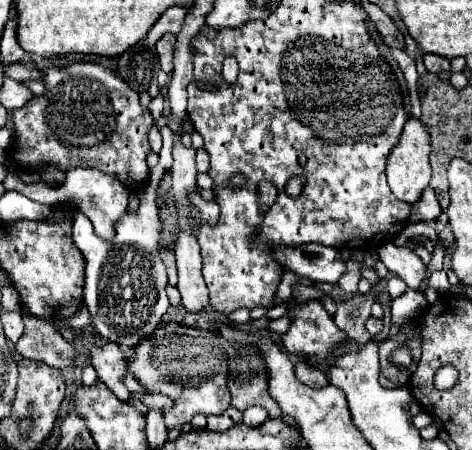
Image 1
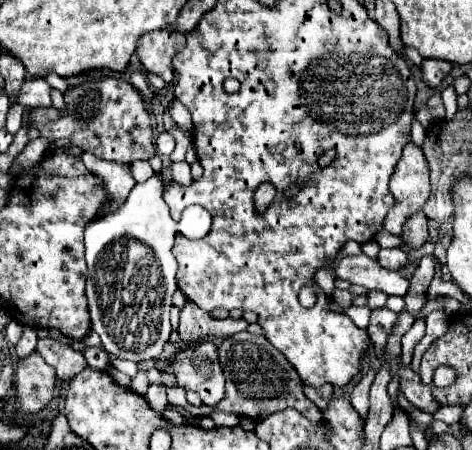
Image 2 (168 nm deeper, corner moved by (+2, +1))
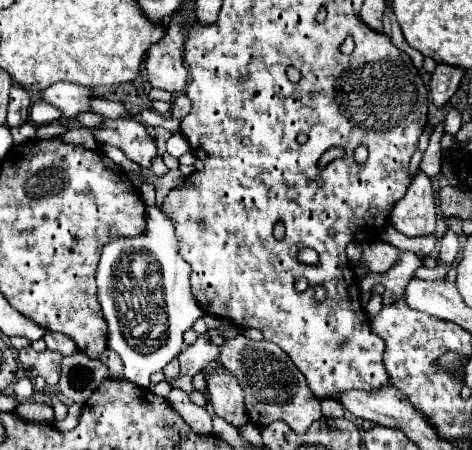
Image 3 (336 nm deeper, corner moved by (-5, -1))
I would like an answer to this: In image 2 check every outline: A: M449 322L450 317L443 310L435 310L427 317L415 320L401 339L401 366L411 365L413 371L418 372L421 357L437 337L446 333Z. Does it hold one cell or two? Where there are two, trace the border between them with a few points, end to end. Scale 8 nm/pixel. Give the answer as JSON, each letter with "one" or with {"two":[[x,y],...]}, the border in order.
{"A":{"two":[[425,318],[425,333],[414,346],[411,364]]}}

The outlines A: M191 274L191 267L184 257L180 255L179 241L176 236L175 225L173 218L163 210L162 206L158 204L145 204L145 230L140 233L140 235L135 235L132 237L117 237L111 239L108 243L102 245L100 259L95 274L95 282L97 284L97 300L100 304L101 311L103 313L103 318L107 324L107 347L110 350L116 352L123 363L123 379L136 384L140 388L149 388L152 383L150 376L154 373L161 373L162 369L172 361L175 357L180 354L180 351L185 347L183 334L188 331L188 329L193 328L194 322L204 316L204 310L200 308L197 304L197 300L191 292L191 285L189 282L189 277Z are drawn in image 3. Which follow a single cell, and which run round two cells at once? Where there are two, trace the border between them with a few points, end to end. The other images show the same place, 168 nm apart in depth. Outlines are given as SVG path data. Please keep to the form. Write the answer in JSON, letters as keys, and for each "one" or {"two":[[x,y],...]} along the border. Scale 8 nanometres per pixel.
{"A":"one"}

